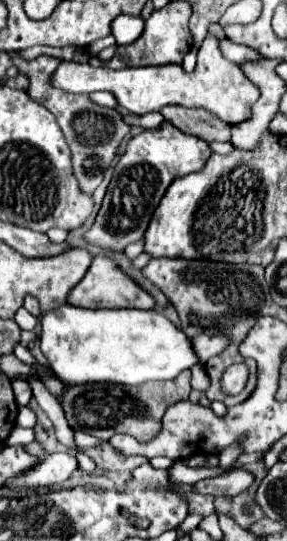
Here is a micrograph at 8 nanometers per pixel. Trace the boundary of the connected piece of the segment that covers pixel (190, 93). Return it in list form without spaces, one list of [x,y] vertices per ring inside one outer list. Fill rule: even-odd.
[[[207,36],[199,48],[197,66],[193,72],[185,72],[181,64],[165,64],[163,68],[123,68],[111,70],[105,66],[61,62],[57,72],[51,76],[51,86],[63,92],[89,94],[97,90],[111,92],[119,106],[131,114],[145,114],[151,110],[161,110],[167,104],[179,104],[187,108],[205,108],[217,114],[227,124],[241,124],[247,120],[251,106],[259,98],[259,88],[243,76],[237,64],[227,62],[219,54],[219,44],[215,36]]]

